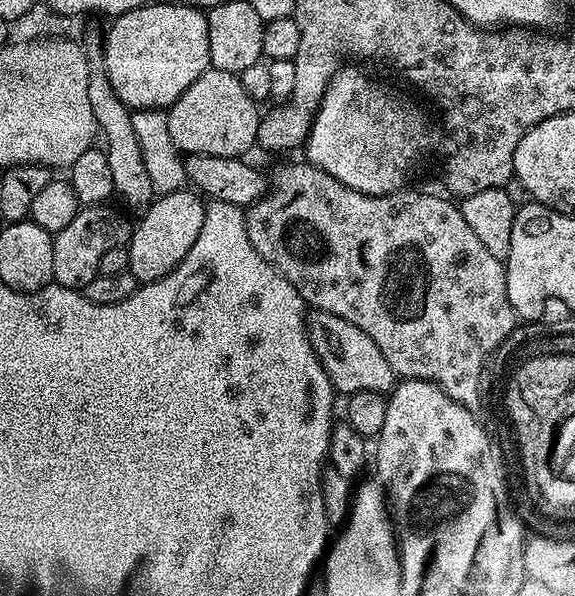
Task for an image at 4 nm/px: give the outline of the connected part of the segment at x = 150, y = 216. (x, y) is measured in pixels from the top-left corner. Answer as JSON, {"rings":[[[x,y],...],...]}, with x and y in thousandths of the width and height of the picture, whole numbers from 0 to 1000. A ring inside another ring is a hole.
{"rings":[[[344,320],[290,322],[264,336],[233,378],[221,418],[221,446],[242,473],[257,477],[292,463],[329,426],[360,364],[360,342]]]}

